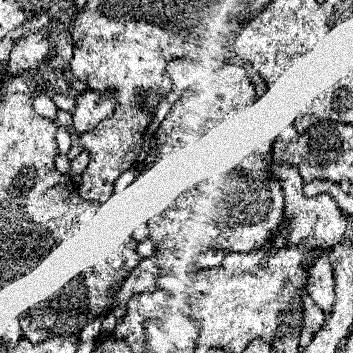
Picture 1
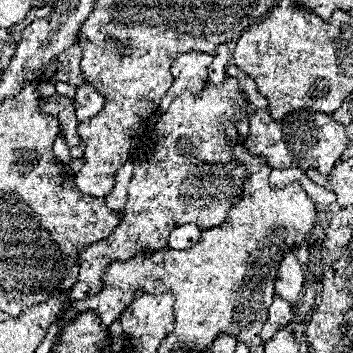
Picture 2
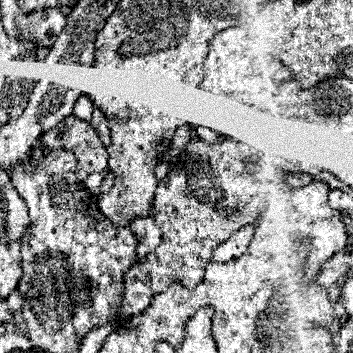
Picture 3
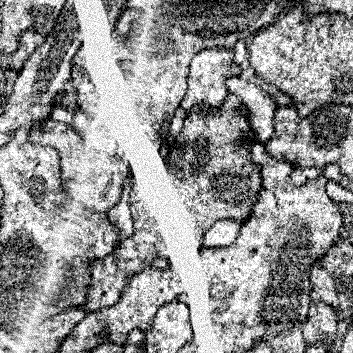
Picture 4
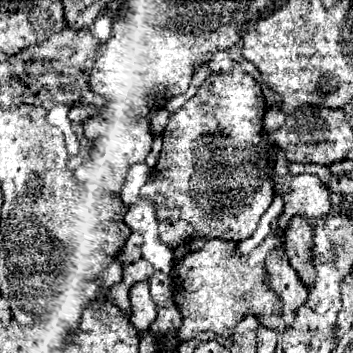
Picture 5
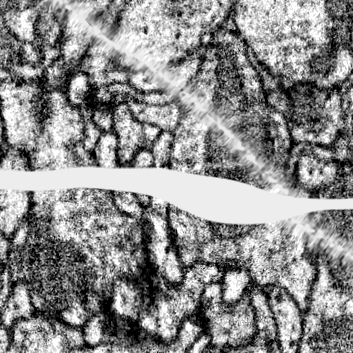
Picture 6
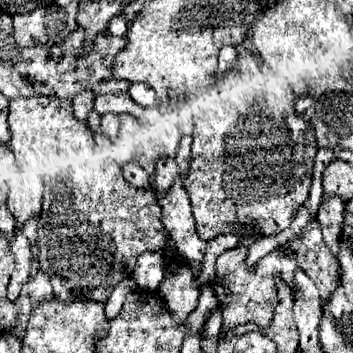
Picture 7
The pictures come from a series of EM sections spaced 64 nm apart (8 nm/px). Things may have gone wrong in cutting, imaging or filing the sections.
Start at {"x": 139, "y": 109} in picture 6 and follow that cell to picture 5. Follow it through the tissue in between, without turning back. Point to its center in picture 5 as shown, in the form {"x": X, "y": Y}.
{"x": 158, "y": 119}

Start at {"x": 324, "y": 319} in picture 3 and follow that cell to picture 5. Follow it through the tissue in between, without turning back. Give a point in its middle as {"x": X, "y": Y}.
{"x": 298, "y": 238}

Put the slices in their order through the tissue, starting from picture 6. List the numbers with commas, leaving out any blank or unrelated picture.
6, 7, 5, 1, 2, 4, 3

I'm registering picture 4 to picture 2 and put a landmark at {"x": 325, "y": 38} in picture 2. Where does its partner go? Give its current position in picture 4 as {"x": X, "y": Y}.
{"x": 347, "y": 31}

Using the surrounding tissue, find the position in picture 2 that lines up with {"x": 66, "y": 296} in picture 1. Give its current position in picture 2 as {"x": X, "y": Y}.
{"x": 41, "y": 260}

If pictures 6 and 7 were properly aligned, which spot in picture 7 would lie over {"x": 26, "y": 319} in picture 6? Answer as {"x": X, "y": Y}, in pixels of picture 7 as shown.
{"x": 43, "y": 291}

